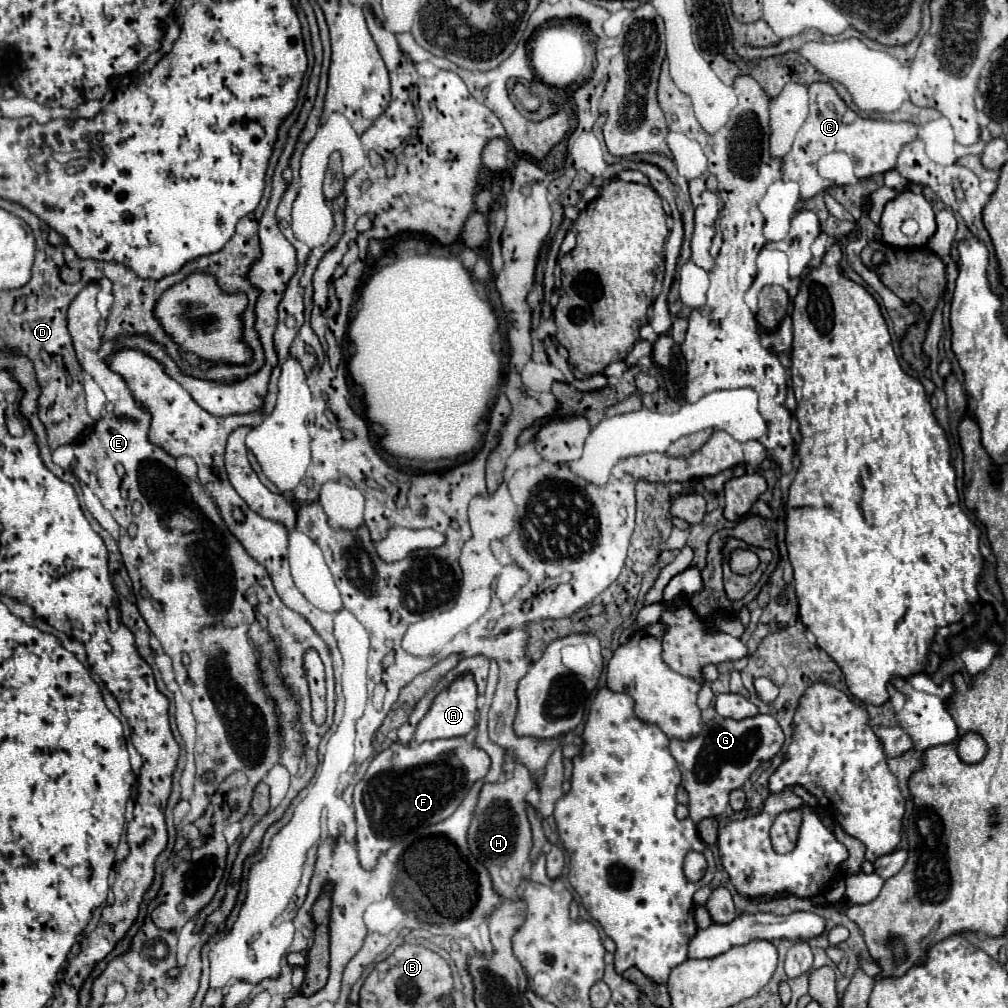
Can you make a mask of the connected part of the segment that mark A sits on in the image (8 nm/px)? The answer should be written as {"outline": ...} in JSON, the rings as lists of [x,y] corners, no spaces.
{"outline":[[[464,674],[458,678],[454,684],[450,684],[446,690],[442,690],[430,708],[430,712],[422,718],[422,722],[416,728],[414,742],[422,744],[426,740],[438,740],[438,738],[456,738],[456,736],[466,736],[470,730],[476,726],[476,684],[472,674]]]}

